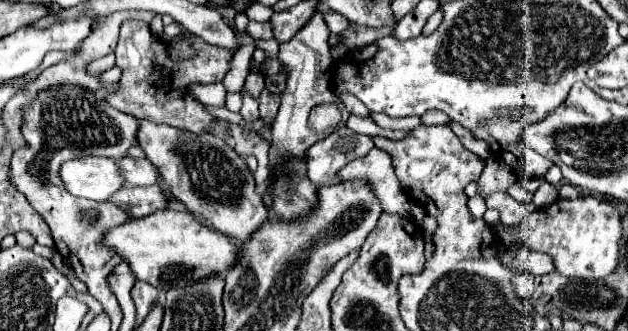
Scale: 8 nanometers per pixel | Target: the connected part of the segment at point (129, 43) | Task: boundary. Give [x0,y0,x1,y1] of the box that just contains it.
[104,21,232,133]

